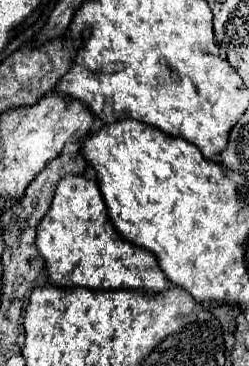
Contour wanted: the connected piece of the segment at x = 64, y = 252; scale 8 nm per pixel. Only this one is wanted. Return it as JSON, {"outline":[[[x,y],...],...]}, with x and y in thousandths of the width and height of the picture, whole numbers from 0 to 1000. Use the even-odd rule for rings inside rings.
{"outline":[[[261,481],[221,519],[205,574],[149,623],[149,683],[189,710],[189,743],[237,787],[574,792],[639,803],[687,781],[614,689],[494,656],[430,590],[430,563],[382,492]]]}

